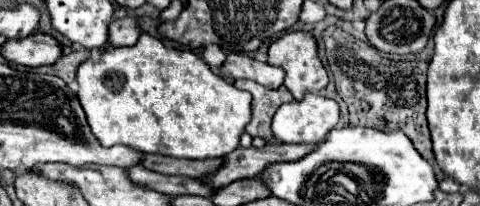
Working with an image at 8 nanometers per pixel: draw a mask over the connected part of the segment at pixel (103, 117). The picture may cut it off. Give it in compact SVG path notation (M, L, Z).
M145 32L139 36L135 46L105 50L97 62L85 60L77 74L77 98L87 114L91 132L97 136L101 146L123 144L139 152L191 160L221 158L239 146L239 138L251 120L249 92L243 92L213 74L211 68L191 50L167 48L159 38Z

